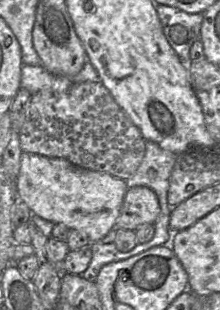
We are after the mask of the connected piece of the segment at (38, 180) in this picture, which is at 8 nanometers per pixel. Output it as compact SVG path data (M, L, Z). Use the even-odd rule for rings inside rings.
M22 152L20 171L17 176L18 199L25 202L33 214L55 224L64 224L69 229L84 232L91 242L100 241L110 230L115 228L127 189L128 187L123 179L109 173L74 165L64 158Z

